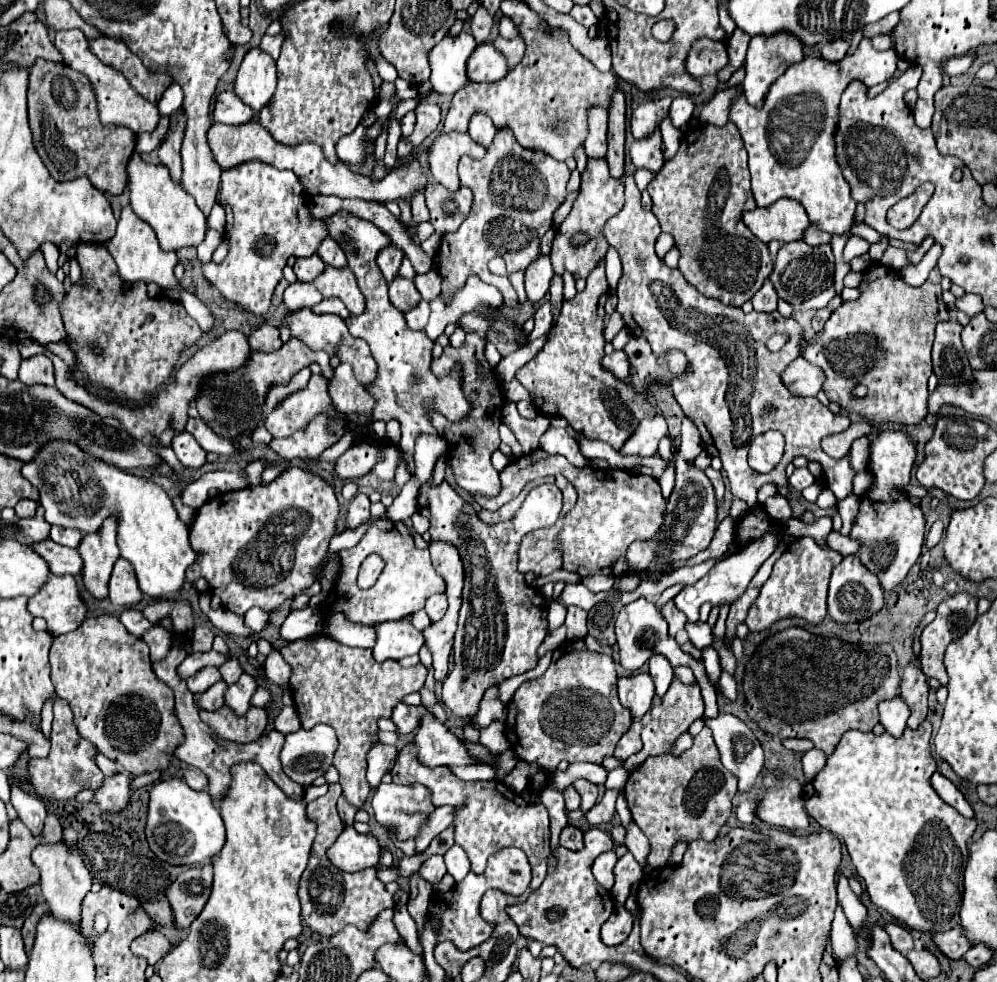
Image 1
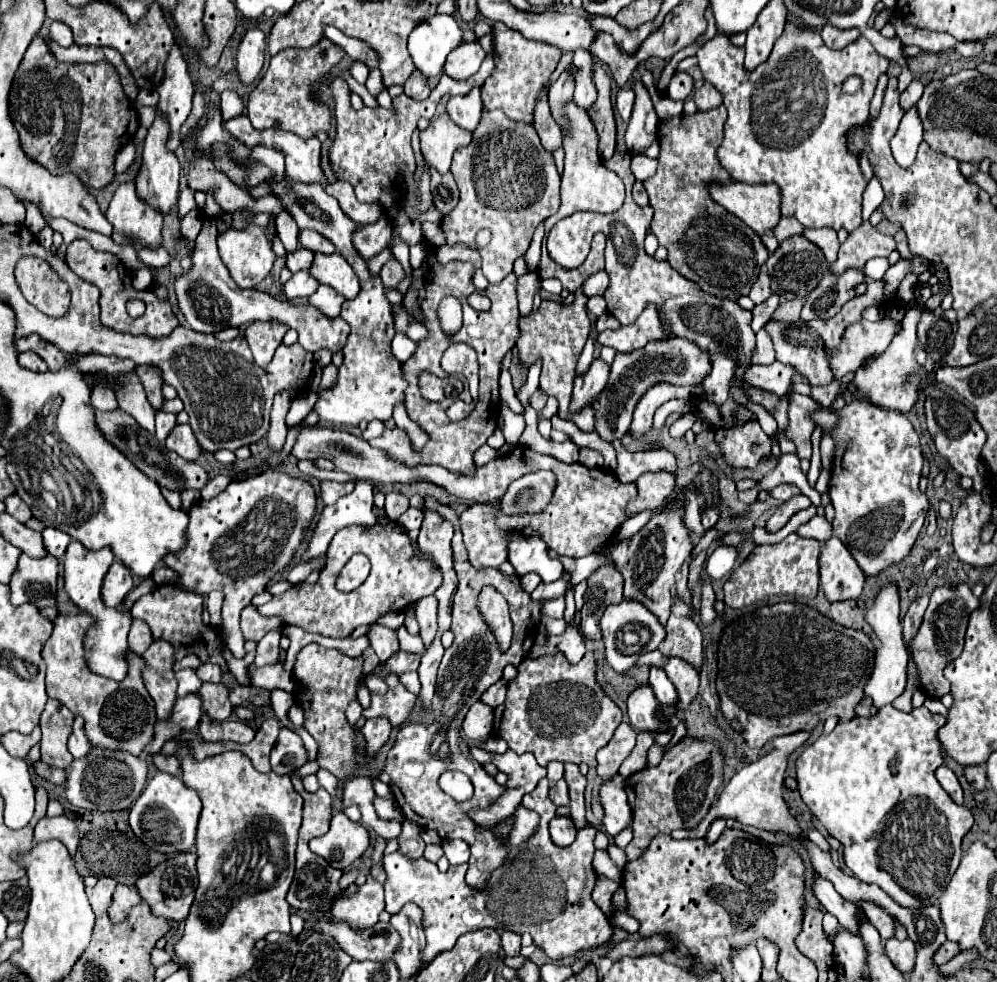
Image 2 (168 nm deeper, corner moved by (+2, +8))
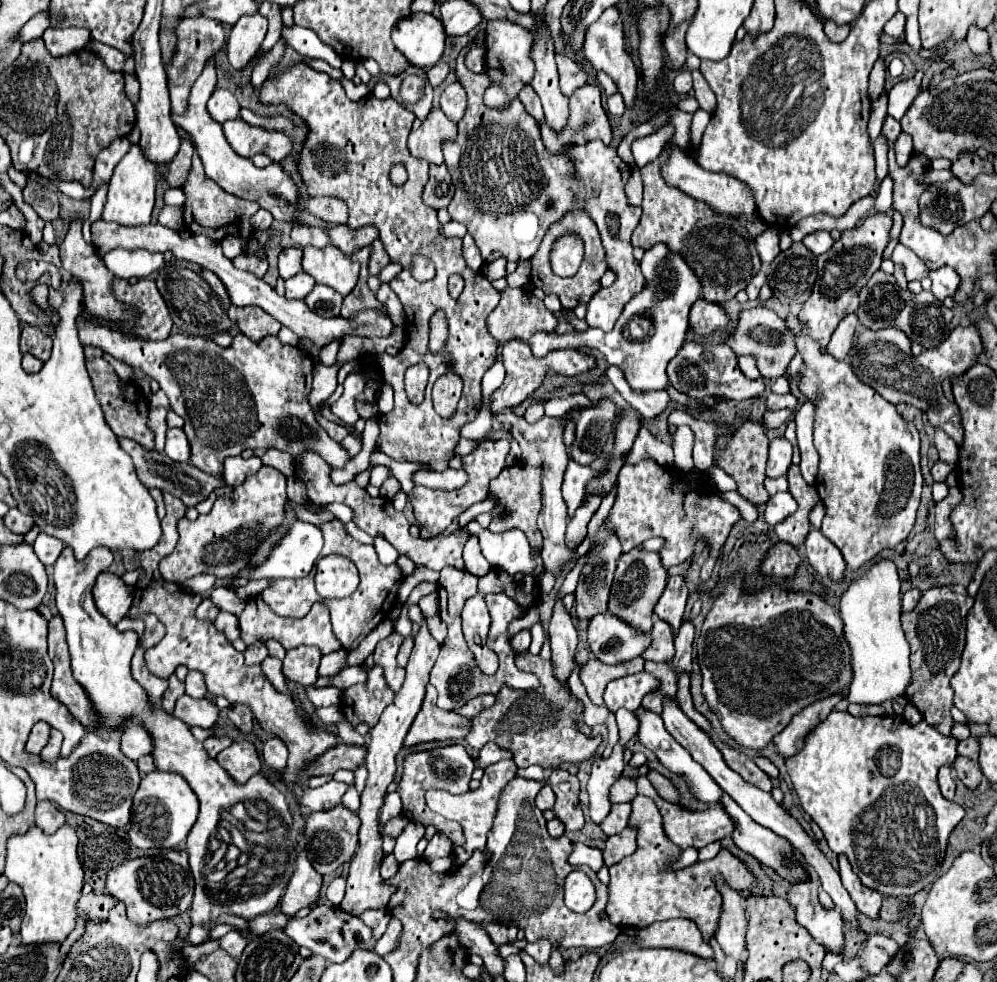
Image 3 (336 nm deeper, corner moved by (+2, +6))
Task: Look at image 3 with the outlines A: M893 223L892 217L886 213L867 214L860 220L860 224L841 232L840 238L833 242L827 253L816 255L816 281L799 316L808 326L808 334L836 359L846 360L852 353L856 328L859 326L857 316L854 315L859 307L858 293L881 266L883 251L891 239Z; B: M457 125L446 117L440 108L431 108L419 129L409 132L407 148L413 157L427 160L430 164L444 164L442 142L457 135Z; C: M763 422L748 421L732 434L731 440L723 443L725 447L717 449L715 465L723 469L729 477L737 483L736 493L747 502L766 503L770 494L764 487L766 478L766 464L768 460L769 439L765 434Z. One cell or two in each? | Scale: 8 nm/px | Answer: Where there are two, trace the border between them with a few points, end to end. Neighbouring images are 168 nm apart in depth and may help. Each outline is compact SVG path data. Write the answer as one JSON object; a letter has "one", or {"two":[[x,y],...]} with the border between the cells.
{"A":{"two":[[853,314],[845,315],[838,322],[825,347]]},"B":"one","C":"one"}

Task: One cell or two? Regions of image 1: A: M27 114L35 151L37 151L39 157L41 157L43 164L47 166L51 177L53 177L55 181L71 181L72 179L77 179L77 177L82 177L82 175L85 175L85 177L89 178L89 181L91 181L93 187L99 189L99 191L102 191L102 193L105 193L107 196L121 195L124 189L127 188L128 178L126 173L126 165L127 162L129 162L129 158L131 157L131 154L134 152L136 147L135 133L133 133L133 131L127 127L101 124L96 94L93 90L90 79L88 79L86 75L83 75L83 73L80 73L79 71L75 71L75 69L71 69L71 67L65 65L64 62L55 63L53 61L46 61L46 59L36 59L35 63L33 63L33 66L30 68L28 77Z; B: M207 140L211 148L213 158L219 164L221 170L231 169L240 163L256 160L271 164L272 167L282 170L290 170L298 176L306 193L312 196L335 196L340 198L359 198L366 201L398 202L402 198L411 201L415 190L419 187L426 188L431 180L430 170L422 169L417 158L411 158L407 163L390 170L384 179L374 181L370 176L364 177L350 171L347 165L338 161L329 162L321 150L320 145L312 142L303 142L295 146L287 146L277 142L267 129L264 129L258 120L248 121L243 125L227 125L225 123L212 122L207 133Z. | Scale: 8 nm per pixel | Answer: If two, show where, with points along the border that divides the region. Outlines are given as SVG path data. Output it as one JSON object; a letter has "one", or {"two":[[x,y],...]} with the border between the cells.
{"A":"one","B":"one"}

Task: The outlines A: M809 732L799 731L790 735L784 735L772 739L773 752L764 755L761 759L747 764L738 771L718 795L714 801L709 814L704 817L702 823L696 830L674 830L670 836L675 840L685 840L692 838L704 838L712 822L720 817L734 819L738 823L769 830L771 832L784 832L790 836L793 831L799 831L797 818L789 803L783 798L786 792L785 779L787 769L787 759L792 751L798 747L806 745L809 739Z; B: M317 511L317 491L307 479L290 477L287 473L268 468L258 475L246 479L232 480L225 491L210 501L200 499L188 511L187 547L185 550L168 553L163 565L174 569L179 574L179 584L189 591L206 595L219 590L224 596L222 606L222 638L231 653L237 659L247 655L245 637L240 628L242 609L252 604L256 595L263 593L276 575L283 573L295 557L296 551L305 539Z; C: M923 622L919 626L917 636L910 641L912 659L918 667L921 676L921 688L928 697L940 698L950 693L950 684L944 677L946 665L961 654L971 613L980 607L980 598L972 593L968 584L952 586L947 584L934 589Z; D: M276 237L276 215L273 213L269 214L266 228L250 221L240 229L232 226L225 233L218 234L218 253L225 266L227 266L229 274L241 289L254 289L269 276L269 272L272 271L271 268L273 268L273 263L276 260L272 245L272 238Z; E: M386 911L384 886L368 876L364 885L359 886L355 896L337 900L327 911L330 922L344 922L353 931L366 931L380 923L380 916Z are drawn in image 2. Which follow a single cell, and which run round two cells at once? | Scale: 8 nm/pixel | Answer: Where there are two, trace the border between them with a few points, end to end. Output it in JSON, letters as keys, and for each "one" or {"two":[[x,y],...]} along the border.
{"A":"one","B":"one","C":"one","D":"one","E":"one"}

